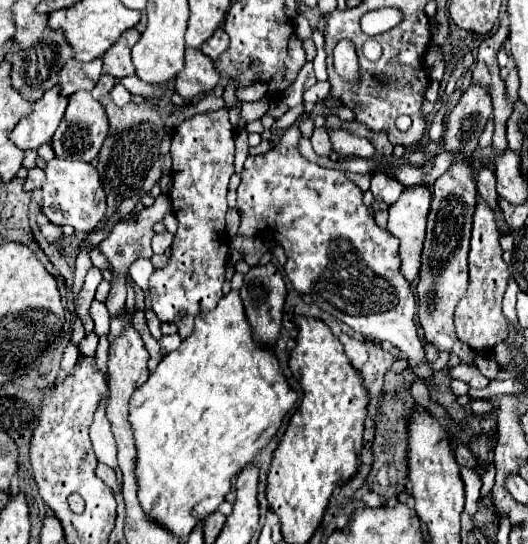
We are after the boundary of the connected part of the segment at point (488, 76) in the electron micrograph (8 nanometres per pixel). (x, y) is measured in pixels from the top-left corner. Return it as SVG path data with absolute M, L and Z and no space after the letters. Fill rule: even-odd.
M501 27L496 34L488 36L478 46L478 58L476 58L474 72L472 72L474 82L480 82L480 84L490 88L490 96L492 96L492 104L494 104L494 124L496 124L494 142L492 142L494 152L502 152L508 146L508 142L506 142L506 120L512 114L512 106L508 104L504 82L498 74L498 62L496 62L496 54L498 54L498 50L504 44L508 34L509 30Z

